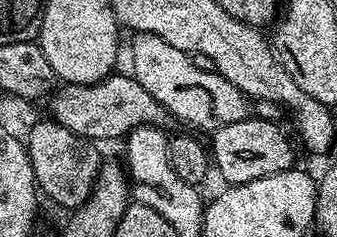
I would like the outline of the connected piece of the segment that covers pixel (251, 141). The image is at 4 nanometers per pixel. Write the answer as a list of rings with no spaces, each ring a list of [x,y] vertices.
[[[249,116],[238,124],[226,124],[226,128],[211,131],[210,162],[215,173],[217,170],[225,178],[225,183],[237,186],[293,169],[292,142],[279,129],[277,123]]]

